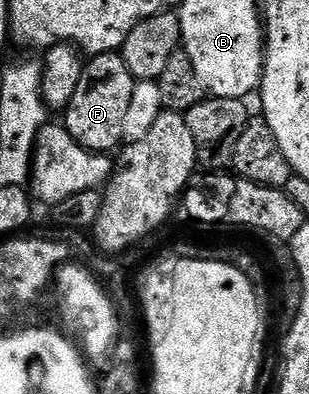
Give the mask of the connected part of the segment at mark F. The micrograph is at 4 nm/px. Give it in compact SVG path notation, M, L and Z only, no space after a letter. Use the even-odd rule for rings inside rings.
M108 53L88 58L81 85L77 85L77 93L73 93L73 101L65 112L69 134L89 151L114 152L114 147L118 148L124 142L123 130L136 82L122 54Z

